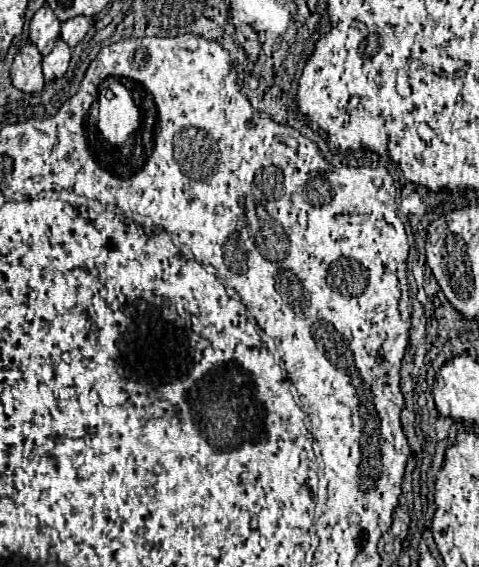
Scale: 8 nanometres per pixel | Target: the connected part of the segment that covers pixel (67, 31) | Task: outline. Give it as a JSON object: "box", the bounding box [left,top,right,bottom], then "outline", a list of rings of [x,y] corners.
{"box":[61,16,91,48],"outline":[[[75,16],[75,18],[61,24],[61,40],[67,42],[67,46],[73,48],[87,34],[89,26],[91,26],[91,18]]]}

